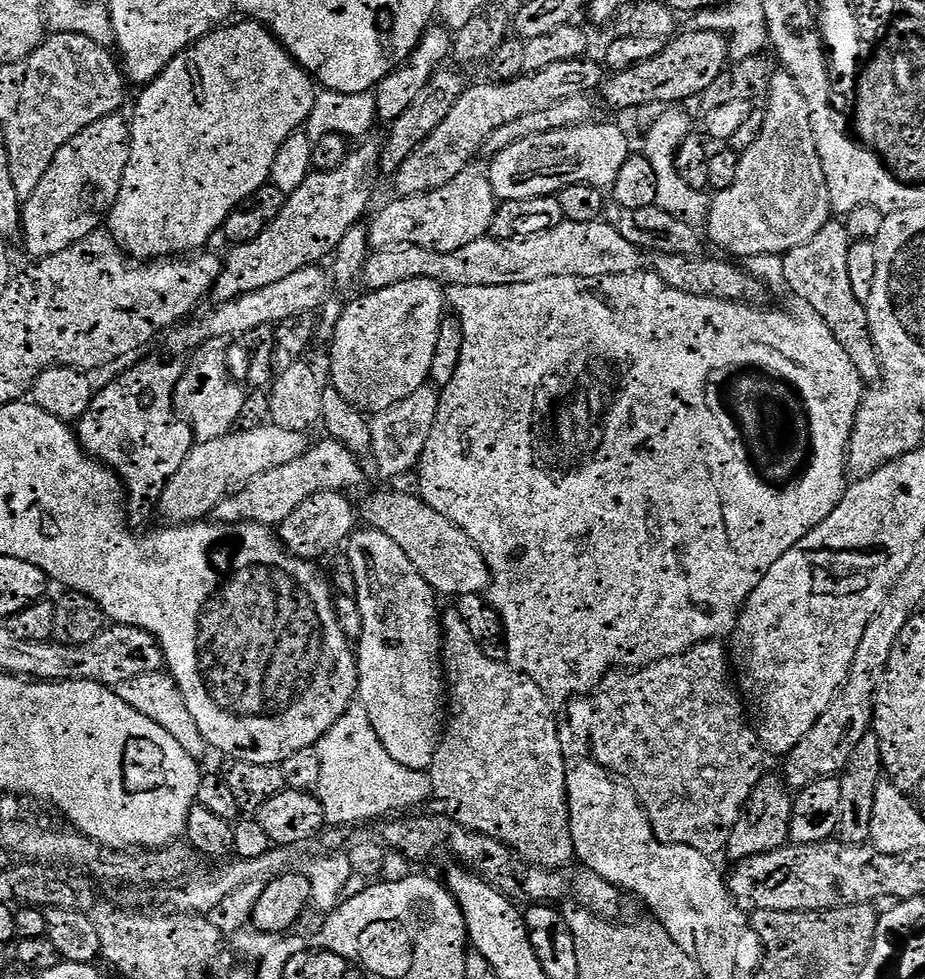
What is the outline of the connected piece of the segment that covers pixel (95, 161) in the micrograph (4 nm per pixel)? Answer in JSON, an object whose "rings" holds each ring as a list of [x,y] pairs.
{"rings":[[[107,123],[91,124],[86,130],[82,130],[73,140],[61,146],[56,153],[55,160],[44,171],[44,177],[38,181],[31,193],[36,195],[36,200],[30,196],[32,208],[22,208],[24,218],[24,236],[28,239],[28,248],[33,252],[33,257],[43,258],[53,256],[62,250],[72,248],[74,245],[87,241],[88,236],[104,220],[104,215],[109,215],[110,209],[116,202],[116,196],[120,193],[120,180],[124,176],[124,164],[112,164],[116,156],[107,148],[112,140],[112,132]]]}

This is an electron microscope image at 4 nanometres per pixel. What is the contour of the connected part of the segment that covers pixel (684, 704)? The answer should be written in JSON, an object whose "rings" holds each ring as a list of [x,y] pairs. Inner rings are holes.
{"rings":[[[714,642],[702,644],[679,658],[651,665],[639,676],[640,688],[634,689],[625,700],[620,696],[604,696],[601,700],[580,702],[585,704],[572,712],[576,736],[592,751],[595,763],[624,772],[636,784],[636,792],[648,804],[648,820],[654,834],[663,844],[705,854],[723,853],[745,802],[765,771],[760,740],[730,679],[725,649],[723,652]]]}

